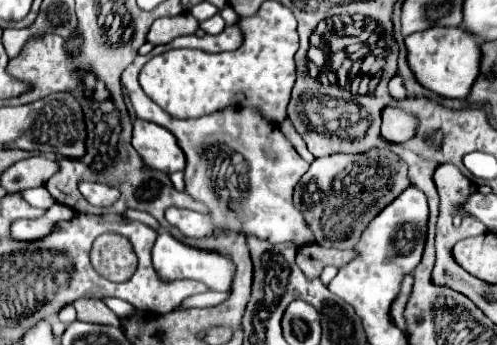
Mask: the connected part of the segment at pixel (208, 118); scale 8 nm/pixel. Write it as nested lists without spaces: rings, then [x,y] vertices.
[[[239,25],[225,27],[225,31],[219,35],[183,35],[167,45],[157,45],[149,55],[137,55],[135,61],[123,71],[121,81],[129,93],[129,101],[137,119],[157,123],[177,137],[179,147],[187,155],[185,191],[193,199],[203,201],[211,209],[209,215],[201,215],[189,209],[169,207],[165,211],[165,217],[185,237],[193,239],[209,237],[215,229],[227,229],[243,235],[251,233],[259,239],[267,239],[269,243],[291,241],[297,247],[311,245],[315,243],[315,235],[309,229],[301,211],[293,207],[293,189],[297,181],[303,177],[303,173],[309,169],[309,163],[299,157],[291,141],[281,133],[281,129],[275,123],[267,121],[261,115],[261,111],[257,111],[257,107],[235,105],[197,119],[175,119],[169,113],[165,113],[157,103],[153,103],[139,87],[137,77],[141,67],[155,55],[169,51],[171,47],[193,47],[205,53],[223,53],[239,49],[241,43],[243,33]]]

